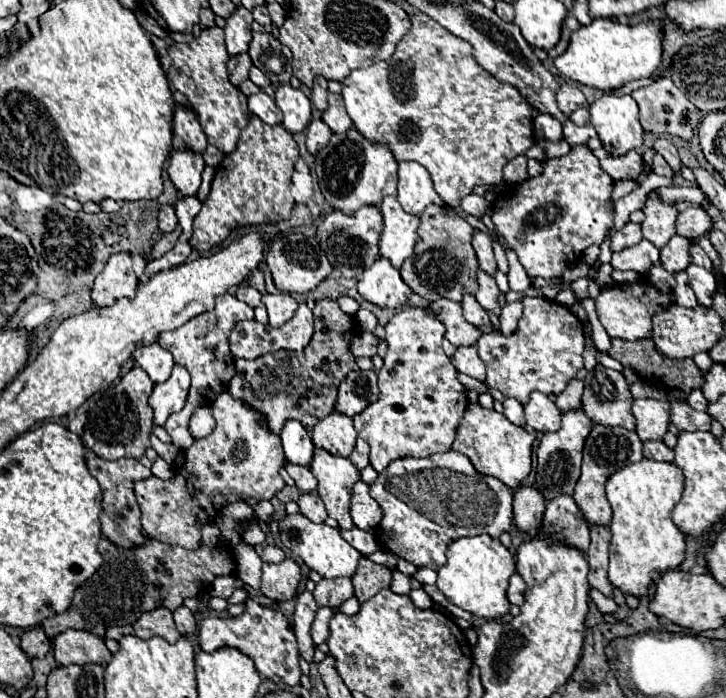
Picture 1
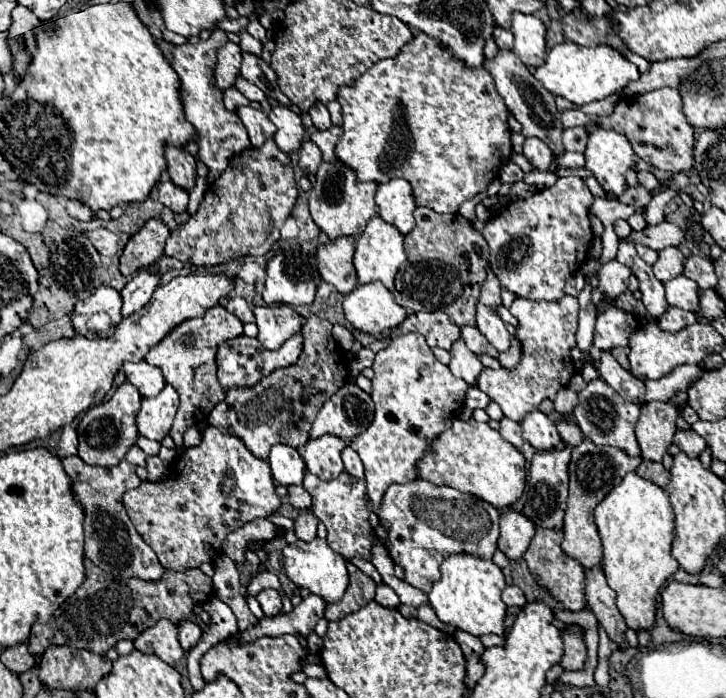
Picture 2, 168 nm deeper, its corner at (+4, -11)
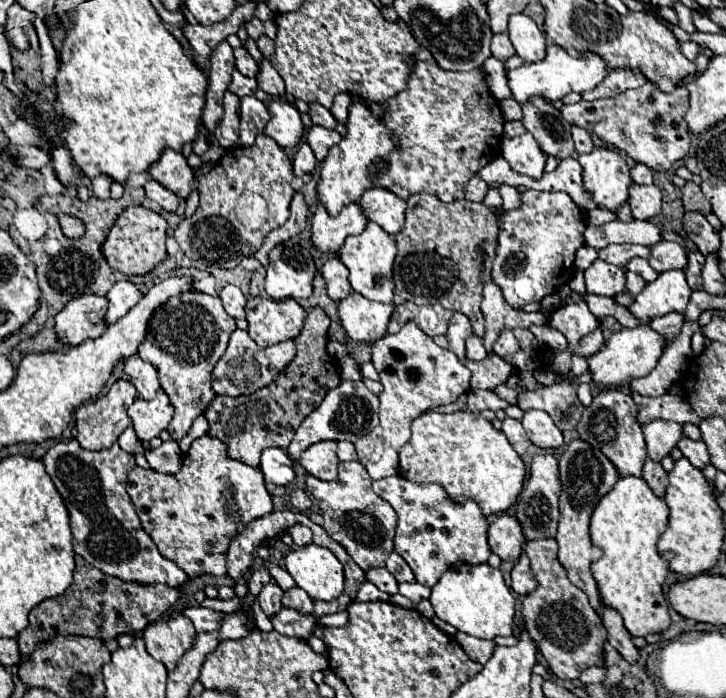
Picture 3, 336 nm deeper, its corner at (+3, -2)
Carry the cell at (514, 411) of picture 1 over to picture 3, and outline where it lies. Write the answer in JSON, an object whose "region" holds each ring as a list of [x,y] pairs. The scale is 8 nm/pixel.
{"region":[[[506,418],[502,422],[502,432],[506,434],[506,438],[508,438],[510,444],[516,444],[516,442],[526,440],[526,432],[524,432],[522,424],[518,420],[514,420],[514,418]]]}

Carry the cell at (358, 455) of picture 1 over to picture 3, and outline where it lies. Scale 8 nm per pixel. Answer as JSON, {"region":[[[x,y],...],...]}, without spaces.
{"region":[[[338,442],[338,450],[336,450],[336,456],[340,462],[348,462],[352,458],[356,458],[356,450],[354,450],[354,444],[352,442]]]}

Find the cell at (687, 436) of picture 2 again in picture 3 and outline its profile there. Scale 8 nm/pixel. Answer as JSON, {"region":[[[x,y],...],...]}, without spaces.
{"region":[[[684,436],[684,438],[678,442],[678,448],[680,448],[682,456],[688,458],[690,464],[696,466],[698,470],[704,470],[706,466],[710,466],[710,454],[708,454],[708,450],[706,450],[706,446],[704,446],[702,440],[694,442],[694,440],[690,440],[688,436]]]}

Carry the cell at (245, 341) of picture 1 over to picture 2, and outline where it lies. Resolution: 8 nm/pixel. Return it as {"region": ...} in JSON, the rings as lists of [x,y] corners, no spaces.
{"region":[[[297,331],[291,339],[287,339],[275,351],[263,349],[263,345],[257,339],[247,337],[247,335],[239,335],[239,337],[227,339],[217,349],[217,375],[219,375],[219,383],[223,383],[225,391],[233,389],[233,387],[251,387],[251,385],[259,383],[259,379],[267,377],[271,371],[275,371],[279,367],[293,365],[299,359],[301,351],[303,351],[303,335],[301,335],[301,331]]]}

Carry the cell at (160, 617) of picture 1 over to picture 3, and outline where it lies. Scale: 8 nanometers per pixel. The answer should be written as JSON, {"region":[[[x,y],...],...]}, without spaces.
{"region":[[[178,616],[168,622],[154,622],[142,634],[152,658],[162,662],[172,672],[178,660],[194,646],[196,628],[186,616]]]}

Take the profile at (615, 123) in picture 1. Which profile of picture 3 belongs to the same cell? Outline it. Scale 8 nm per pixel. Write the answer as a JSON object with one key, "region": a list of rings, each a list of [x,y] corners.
{"region":[[[596,148],[590,154],[580,154],[584,190],[592,194],[598,208],[616,212],[628,202],[628,188],[632,184],[630,168],[622,154],[614,148]]]}

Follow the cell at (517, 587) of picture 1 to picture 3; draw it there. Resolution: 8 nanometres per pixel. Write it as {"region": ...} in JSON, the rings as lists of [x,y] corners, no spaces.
{"region":[[[522,552],[518,564],[512,568],[512,590],[520,596],[526,596],[532,590],[536,590],[536,586],[538,586],[538,580],[534,578],[534,574],[530,570],[530,560]]]}

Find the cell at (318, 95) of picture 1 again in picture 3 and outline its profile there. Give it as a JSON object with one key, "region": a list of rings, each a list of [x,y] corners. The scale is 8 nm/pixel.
{"region":[[[310,104],[310,118],[316,126],[322,126],[322,128],[328,128],[328,130],[334,130],[336,128],[336,120],[332,118],[330,110],[320,106],[320,104]]]}

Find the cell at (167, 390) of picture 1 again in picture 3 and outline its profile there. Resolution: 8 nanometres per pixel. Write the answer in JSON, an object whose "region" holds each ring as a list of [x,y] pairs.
{"region":[[[160,390],[154,400],[136,398],[134,404],[128,408],[128,416],[132,420],[138,440],[152,440],[168,428],[174,416],[174,406],[168,402],[168,396]]]}

